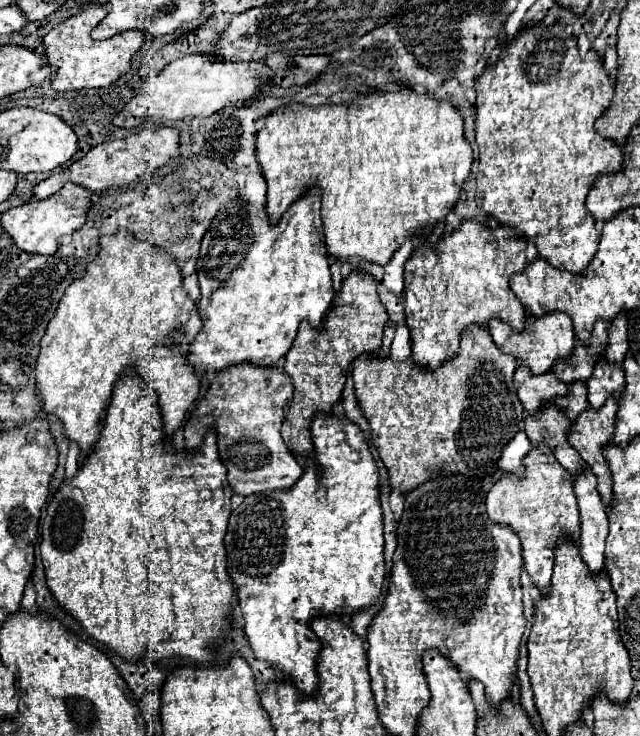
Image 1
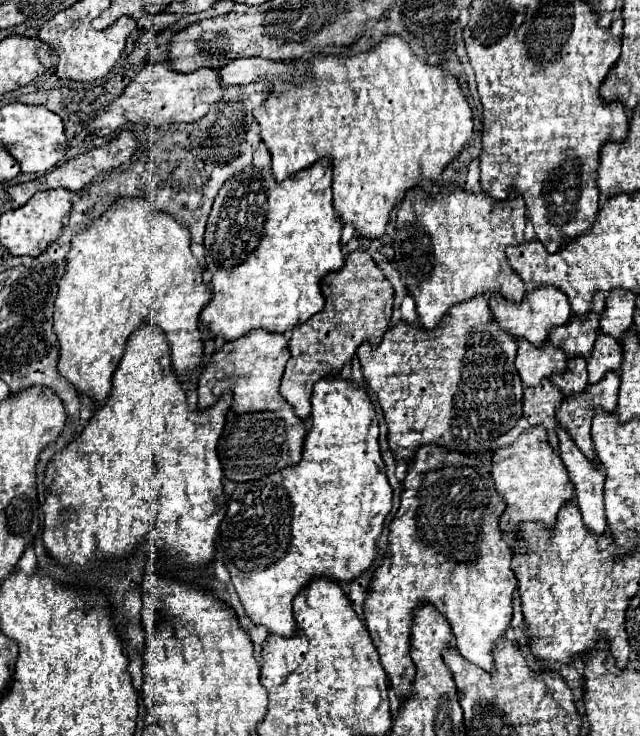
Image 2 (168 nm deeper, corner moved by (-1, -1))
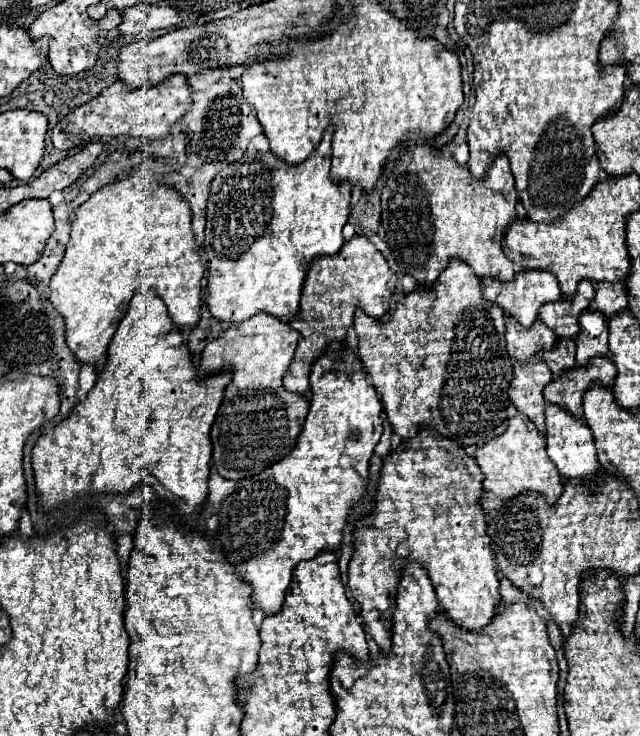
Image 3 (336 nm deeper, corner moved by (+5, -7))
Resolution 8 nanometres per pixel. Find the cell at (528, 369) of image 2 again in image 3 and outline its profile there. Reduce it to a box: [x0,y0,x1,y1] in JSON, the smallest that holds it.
[506,317,554,361]

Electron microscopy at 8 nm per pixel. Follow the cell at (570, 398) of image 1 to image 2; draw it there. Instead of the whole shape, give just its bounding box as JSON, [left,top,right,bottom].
[550,359,588,397]

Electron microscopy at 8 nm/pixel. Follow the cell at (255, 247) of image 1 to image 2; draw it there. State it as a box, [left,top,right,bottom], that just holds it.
[200,159,344,343]

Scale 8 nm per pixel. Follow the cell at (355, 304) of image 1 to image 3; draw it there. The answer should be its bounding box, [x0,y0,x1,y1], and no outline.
[284,235,396,393]

